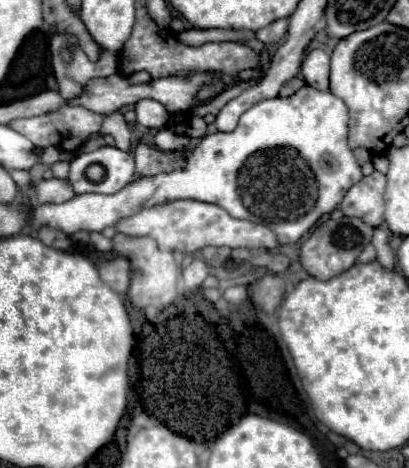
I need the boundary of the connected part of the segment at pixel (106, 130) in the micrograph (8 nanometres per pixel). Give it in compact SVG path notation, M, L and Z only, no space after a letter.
M113 111L113 113L103 115L103 125L99 129L99 135L113 135L117 147L123 151L129 151L131 131L129 131L129 125L127 125L121 111Z

